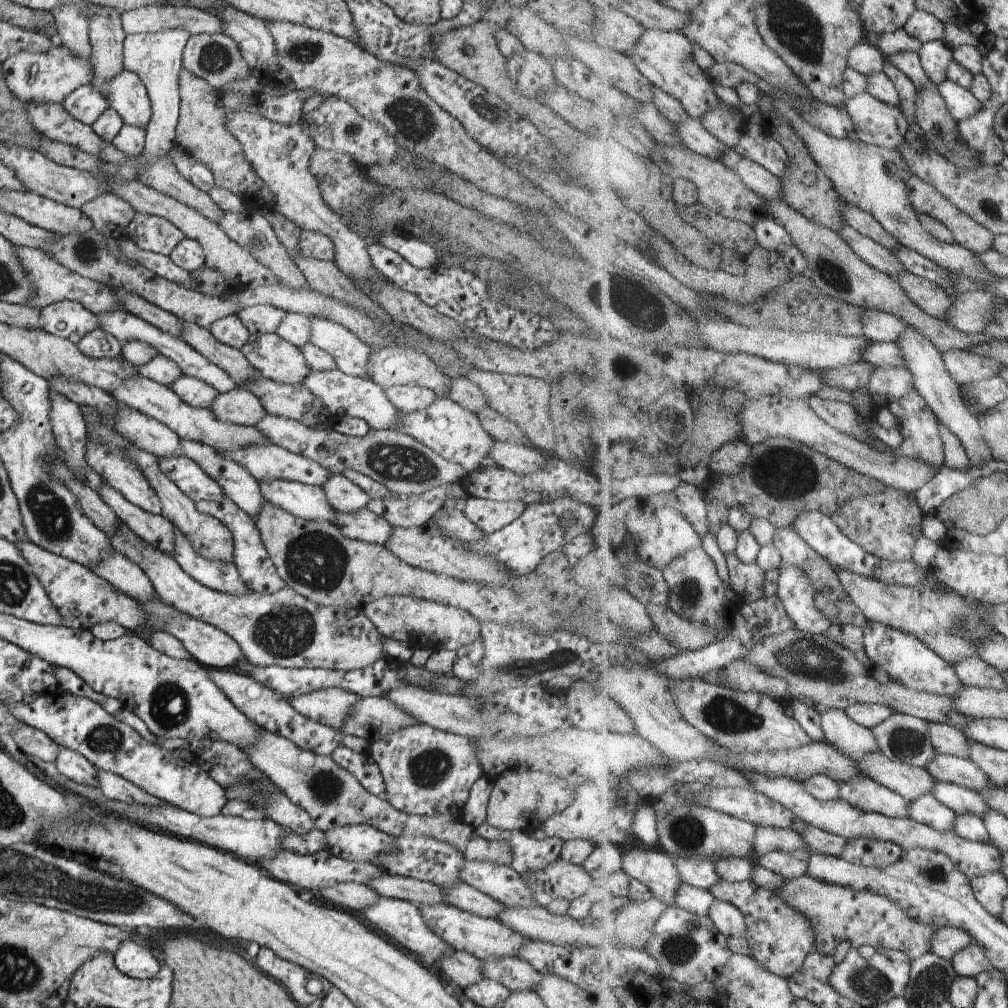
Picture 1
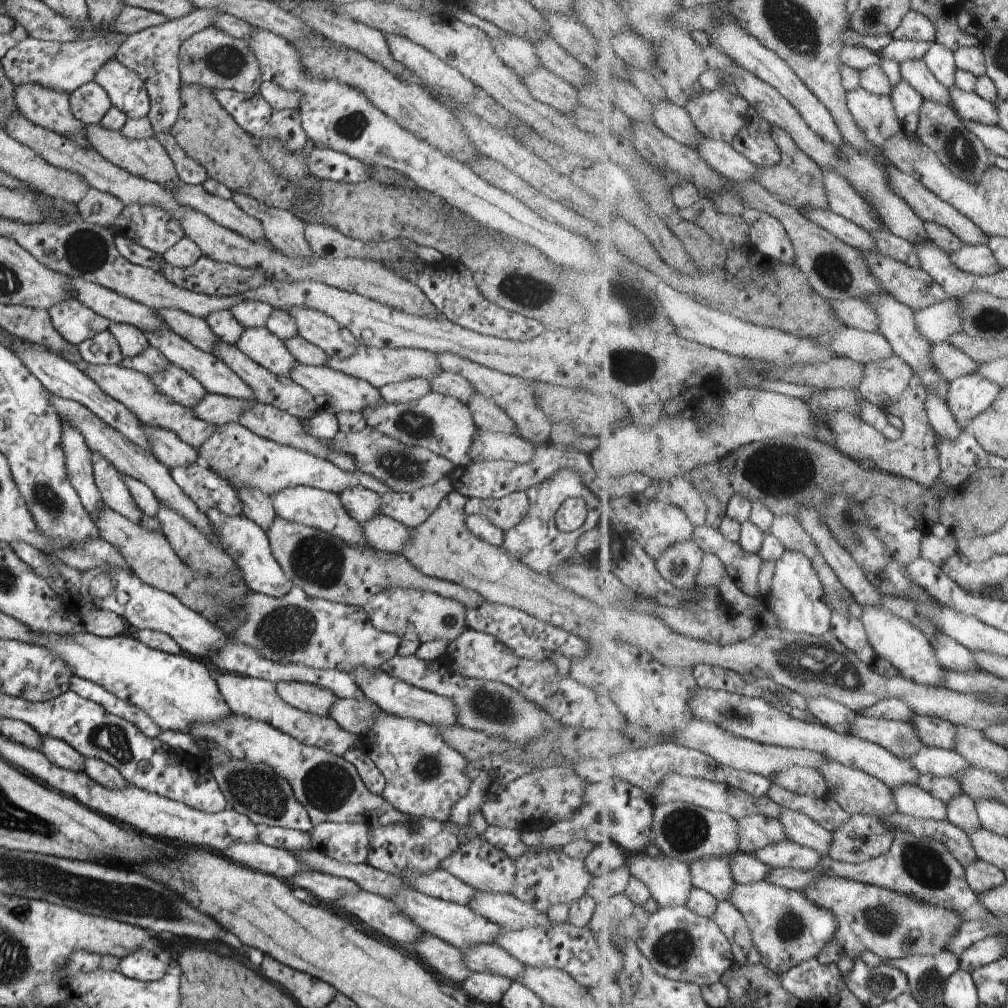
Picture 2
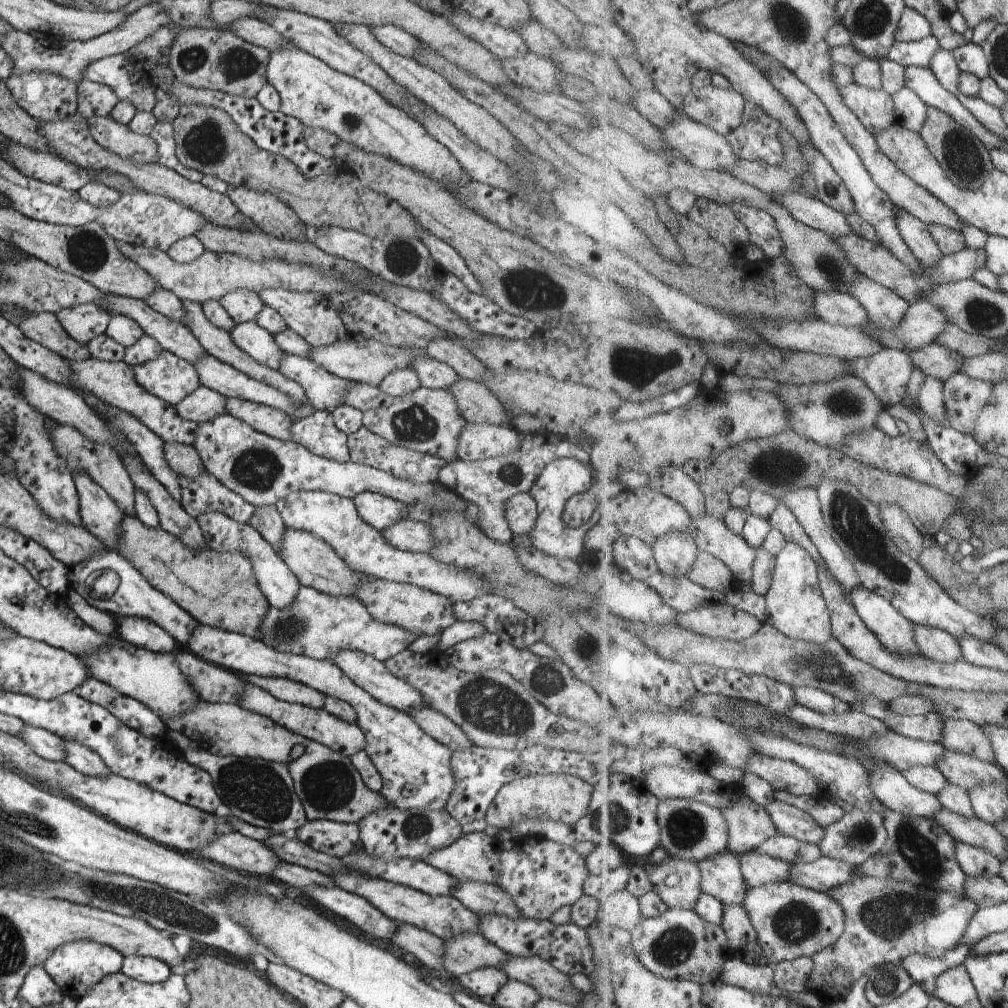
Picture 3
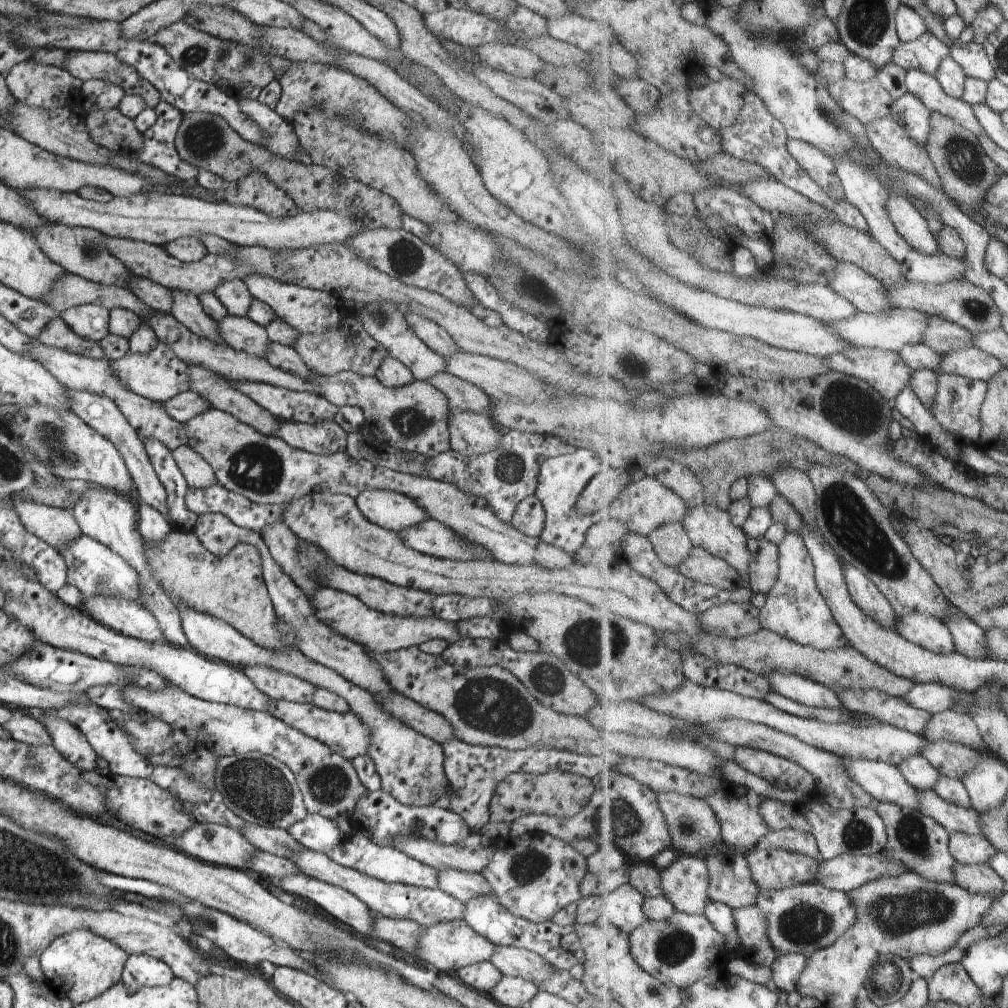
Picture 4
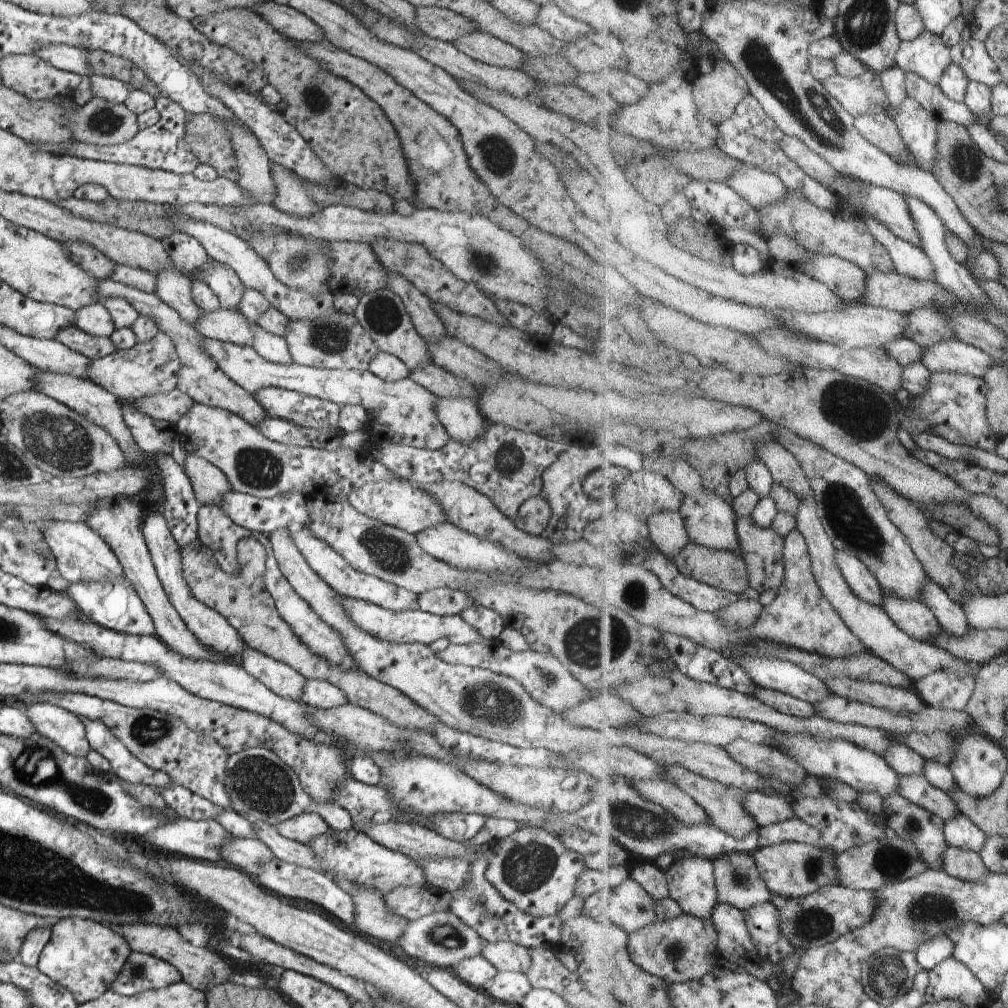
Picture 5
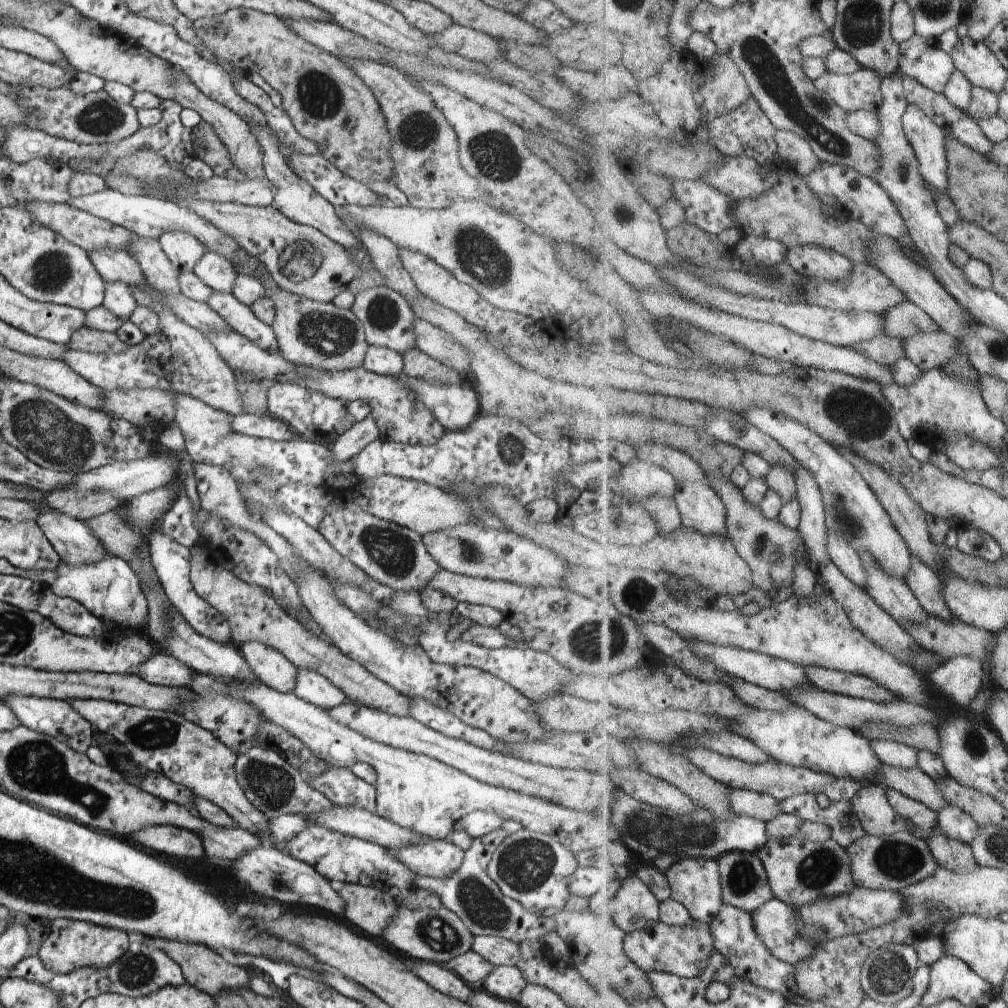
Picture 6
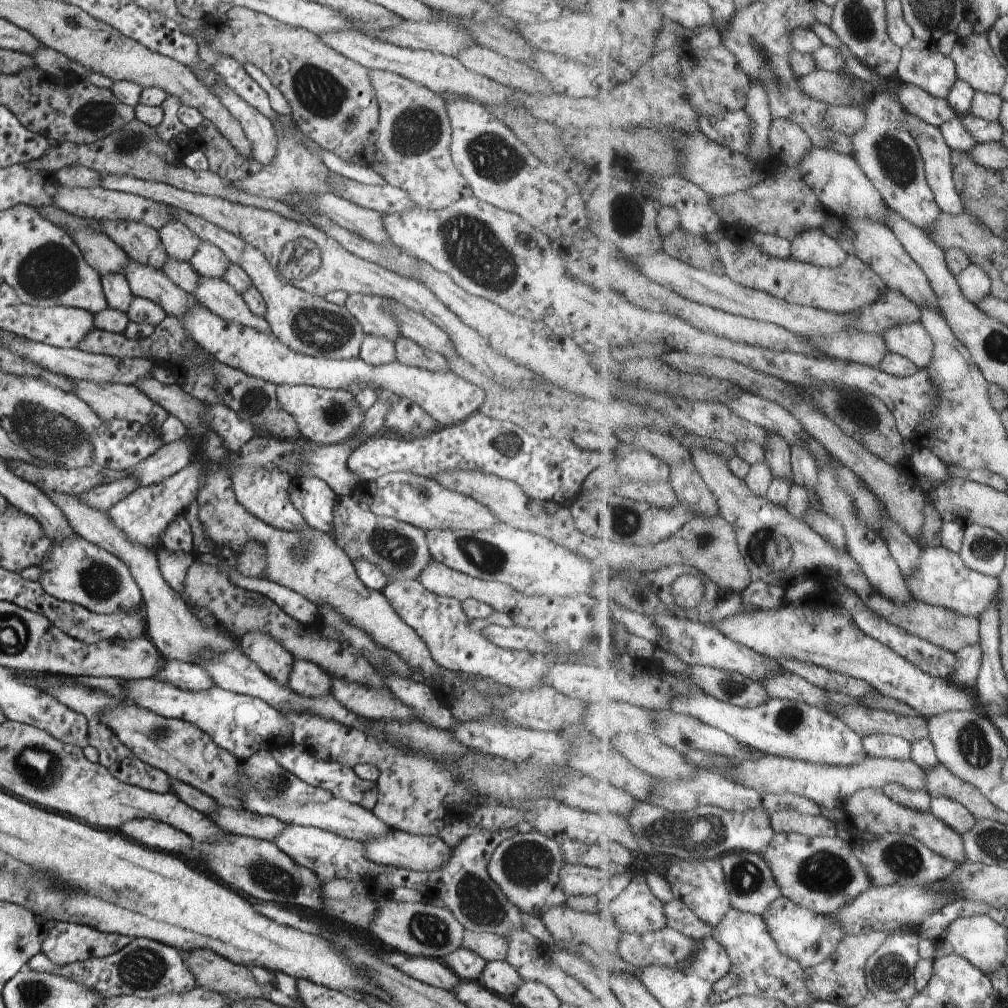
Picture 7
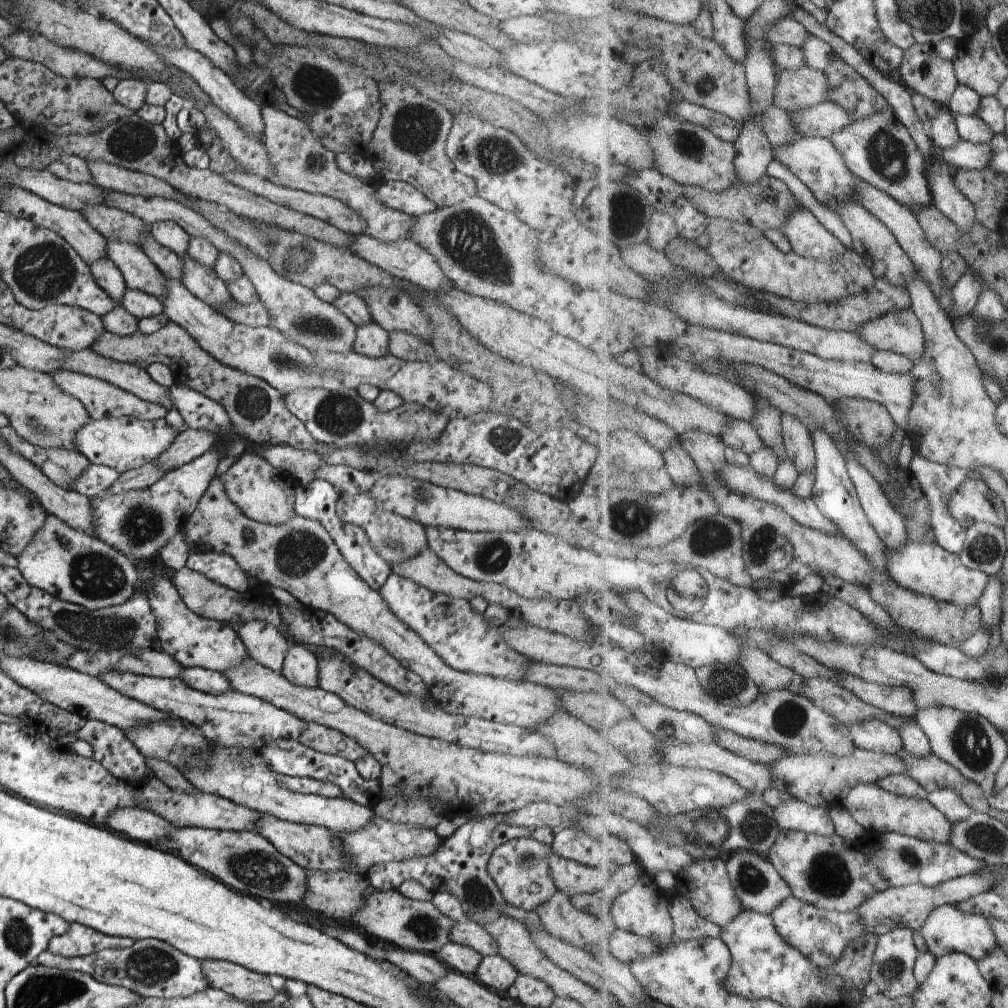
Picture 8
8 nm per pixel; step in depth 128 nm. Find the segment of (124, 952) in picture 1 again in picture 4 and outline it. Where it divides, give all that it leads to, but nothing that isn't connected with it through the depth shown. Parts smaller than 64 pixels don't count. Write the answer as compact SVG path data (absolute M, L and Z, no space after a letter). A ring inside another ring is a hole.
M132 953L125 962L121 981L130 993L134 993L142 986L168 986L174 977L170 966L162 960Z

